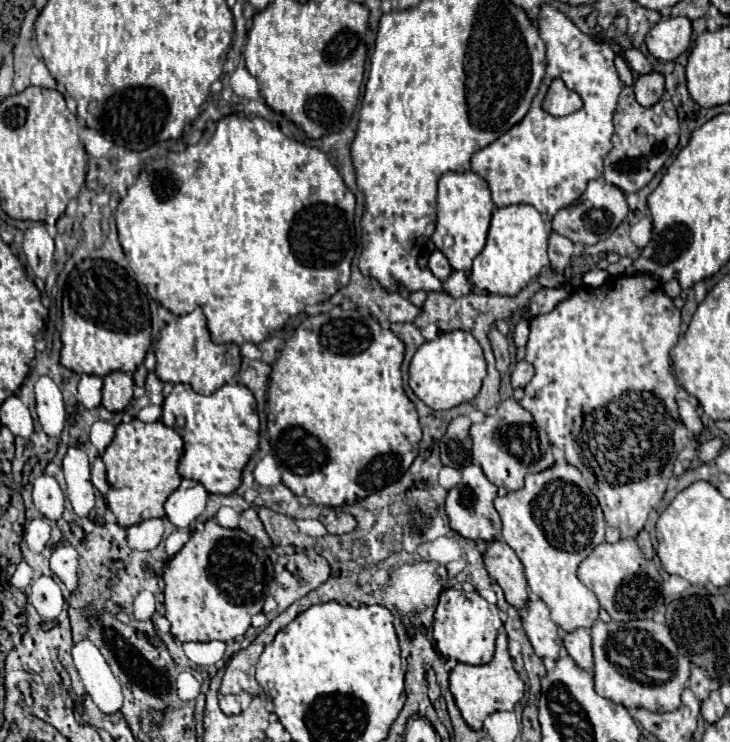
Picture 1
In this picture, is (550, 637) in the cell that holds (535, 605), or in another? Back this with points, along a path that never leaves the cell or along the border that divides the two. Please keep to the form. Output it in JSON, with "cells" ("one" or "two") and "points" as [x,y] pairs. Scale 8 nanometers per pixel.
{"cells":"one","points":[[540,630]]}

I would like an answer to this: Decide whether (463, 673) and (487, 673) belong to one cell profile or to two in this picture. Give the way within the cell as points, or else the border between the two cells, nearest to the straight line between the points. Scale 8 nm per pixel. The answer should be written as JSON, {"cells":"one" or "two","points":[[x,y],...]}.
{"cells":"one","points":[[475,671]]}

